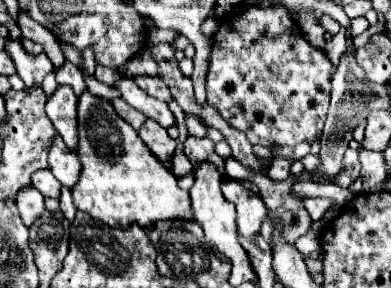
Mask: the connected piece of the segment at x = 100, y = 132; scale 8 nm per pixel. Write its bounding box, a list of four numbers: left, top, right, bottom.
[72,92,194,230]

